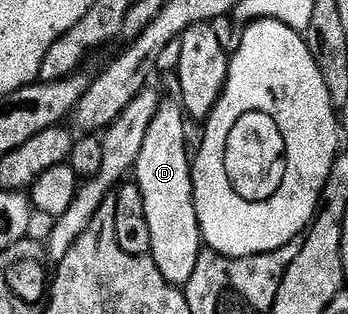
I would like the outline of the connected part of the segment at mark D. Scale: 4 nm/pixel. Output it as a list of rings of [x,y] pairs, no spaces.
[[[175,98],[164,99],[153,122],[149,122],[149,134],[145,134],[145,146],[141,146],[133,173],[141,198],[145,198],[145,218],[149,221],[151,235],[151,261],[157,270],[161,270],[165,282],[176,286],[186,286],[189,278],[193,278],[197,258],[204,247],[191,181],[193,160],[189,152],[187,156],[187,124],[189,120],[182,103]]]

